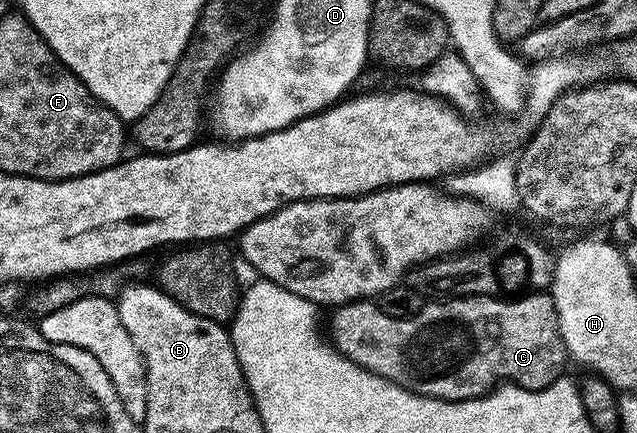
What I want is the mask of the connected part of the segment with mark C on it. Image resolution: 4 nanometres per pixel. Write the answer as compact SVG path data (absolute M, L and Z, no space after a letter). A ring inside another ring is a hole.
M530 294L520 298L494 298L492 296L462 296L459 300L442 300L430 303L415 318L404 320L403 318L391 318L377 302L362 302L359 304L346 304L344 308L338 308L332 313L333 316L333 337L332 343L350 360L354 360L360 368L365 368L368 372L373 372L377 376L382 376L385 380L390 380L393 384L398 384L401 388L408 388L417 396L428 396L431 400L448 400L451 404L462 404L465 400L479 400L482 396L488 396L498 386L516 386L525 388L529 392L542 392L547 390L556 380L562 379L566 375L565 360L567 353L559 318L557 317L557 307L549 294Z

